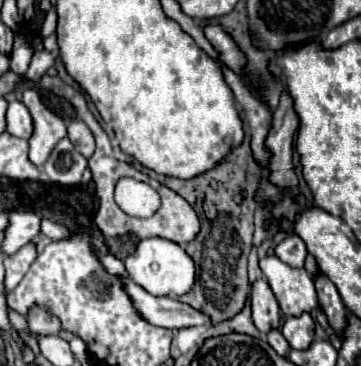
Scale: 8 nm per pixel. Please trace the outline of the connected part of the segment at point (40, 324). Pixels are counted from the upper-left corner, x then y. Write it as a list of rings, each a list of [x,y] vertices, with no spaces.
[[[32,305],[24,315],[28,329],[32,335],[58,335],[60,333],[60,319],[52,315],[48,309]]]

